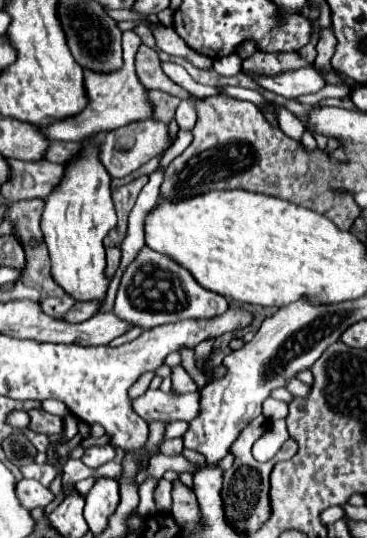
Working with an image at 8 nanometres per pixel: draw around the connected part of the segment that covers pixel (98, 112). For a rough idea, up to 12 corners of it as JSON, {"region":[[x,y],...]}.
{"region":[[123,33],[123,67],[85,67],[89,103],[73,119],[39,127],[47,139],[79,141],[149,119],[135,75],[141,39]]}

